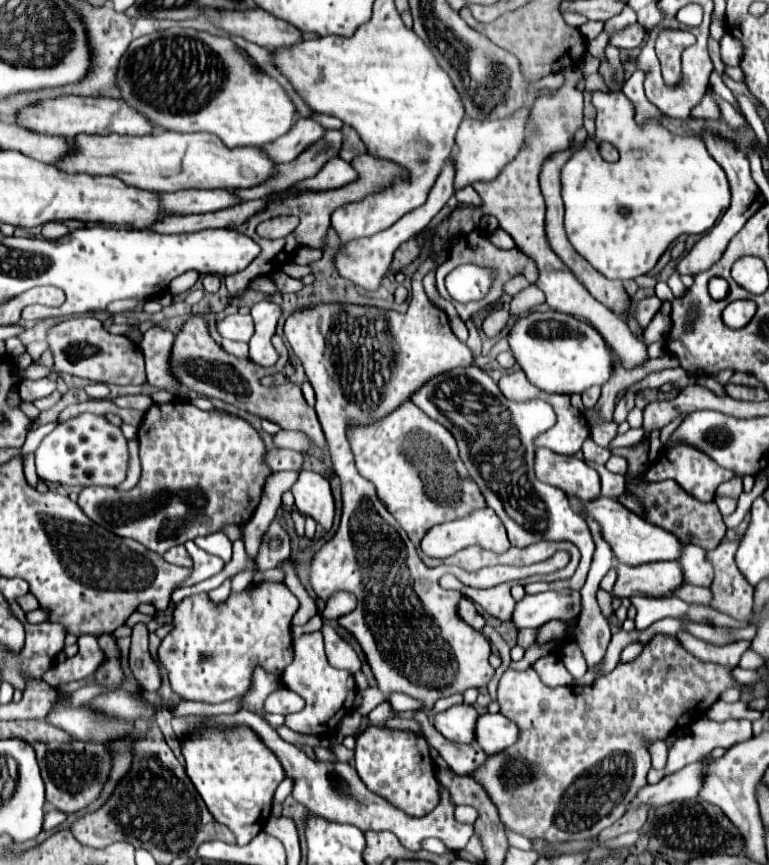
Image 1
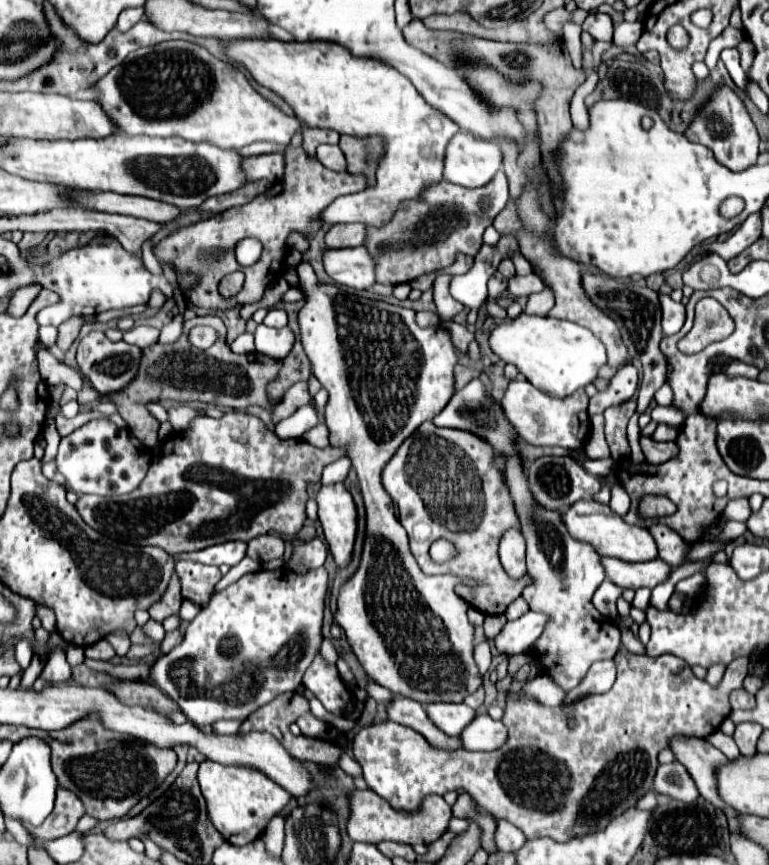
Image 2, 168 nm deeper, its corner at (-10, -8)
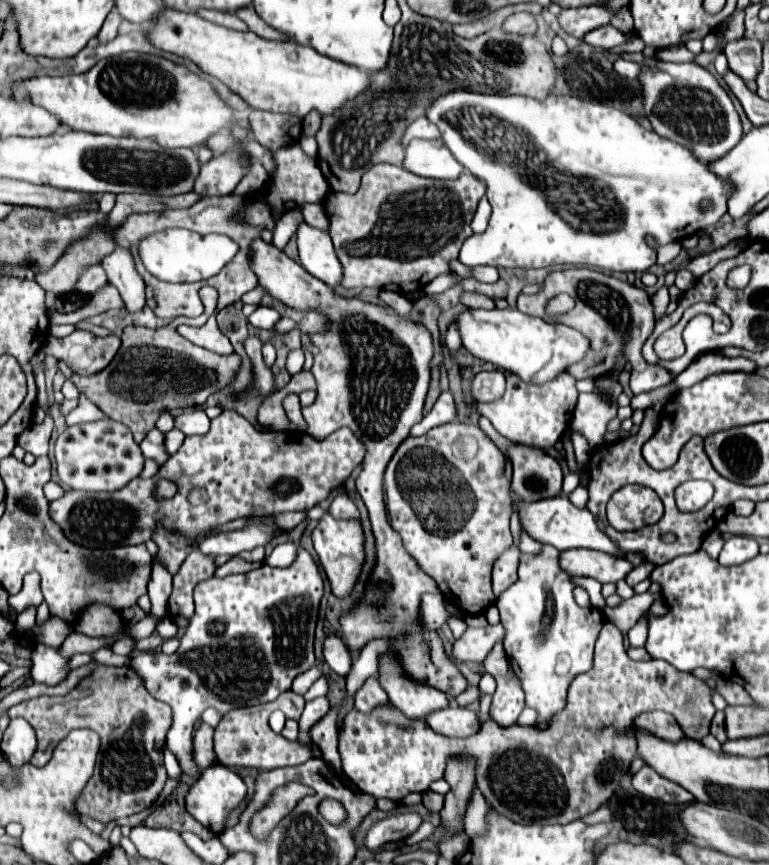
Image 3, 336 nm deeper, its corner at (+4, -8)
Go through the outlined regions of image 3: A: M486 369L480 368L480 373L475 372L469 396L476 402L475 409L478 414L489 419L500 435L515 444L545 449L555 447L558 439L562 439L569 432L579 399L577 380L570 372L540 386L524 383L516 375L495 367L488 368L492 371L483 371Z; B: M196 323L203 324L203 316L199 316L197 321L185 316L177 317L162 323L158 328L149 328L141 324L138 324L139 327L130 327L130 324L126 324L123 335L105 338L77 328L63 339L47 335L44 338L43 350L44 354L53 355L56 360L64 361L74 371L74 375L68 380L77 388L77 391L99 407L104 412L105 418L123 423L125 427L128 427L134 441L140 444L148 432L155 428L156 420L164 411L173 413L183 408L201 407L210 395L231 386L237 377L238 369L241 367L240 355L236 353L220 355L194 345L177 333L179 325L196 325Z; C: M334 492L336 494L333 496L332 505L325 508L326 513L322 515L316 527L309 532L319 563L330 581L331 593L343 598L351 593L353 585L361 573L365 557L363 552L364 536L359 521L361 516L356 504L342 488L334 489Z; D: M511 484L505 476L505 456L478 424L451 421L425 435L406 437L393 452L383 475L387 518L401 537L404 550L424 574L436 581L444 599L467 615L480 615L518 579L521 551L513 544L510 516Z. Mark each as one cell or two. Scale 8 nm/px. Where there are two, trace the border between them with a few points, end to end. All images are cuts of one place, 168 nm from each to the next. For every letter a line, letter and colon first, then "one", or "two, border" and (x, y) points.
A: two, border (506, 373), (504, 375), (504, 389), (501, 395), (488, 401), (476, 402)
B: two, border (121, 336), (119, 348), (103, 369), (88, 376), (74, 374)
C: two, border (329, 508), (328, 510), (337, 518), (353, 517), (358, 520)
D: two, border (513, 544), (502, 551), (492, 563), (490, 583), (495, 598)

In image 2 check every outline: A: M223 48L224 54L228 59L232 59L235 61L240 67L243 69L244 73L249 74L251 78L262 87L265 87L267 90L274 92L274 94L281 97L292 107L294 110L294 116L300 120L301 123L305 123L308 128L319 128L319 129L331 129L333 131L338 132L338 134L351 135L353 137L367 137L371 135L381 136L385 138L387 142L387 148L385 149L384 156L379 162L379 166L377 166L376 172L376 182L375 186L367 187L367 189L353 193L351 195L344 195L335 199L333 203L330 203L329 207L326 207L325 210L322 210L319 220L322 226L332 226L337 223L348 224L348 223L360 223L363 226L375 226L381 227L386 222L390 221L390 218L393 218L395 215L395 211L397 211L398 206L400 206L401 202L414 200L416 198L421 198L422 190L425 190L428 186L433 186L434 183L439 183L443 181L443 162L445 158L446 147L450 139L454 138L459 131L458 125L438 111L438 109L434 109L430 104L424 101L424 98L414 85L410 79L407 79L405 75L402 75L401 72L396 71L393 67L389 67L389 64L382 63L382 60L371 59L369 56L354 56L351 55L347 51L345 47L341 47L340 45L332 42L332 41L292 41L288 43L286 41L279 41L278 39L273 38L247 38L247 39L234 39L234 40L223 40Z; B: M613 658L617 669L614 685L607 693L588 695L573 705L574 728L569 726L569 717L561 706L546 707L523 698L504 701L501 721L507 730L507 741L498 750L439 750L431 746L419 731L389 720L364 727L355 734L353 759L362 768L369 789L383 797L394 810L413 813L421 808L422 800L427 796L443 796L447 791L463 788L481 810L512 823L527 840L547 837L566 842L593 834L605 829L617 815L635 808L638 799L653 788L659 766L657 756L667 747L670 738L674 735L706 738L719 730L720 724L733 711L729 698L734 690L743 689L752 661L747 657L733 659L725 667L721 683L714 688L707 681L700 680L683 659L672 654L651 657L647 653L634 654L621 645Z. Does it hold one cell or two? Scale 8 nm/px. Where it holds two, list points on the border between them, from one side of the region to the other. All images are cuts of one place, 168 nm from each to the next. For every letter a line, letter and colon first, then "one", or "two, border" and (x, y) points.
A: one
B: one

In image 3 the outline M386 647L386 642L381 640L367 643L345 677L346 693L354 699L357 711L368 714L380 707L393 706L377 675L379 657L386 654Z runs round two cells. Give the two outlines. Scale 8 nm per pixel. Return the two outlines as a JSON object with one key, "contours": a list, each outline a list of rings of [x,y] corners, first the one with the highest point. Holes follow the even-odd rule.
{"contours":[[[[373,640],[371,643],[367,643],[360,655],[353,660],[352,670],[348,677],[345,677],[345,688],[348,697],[354,698],[366,679],[377,675],[379,657],[386,654],[386,647],[386,642]]],[[[379,676],[368,677],[354,696],[355,710],[368,714],[380,707],[393,706],[379,681]]]]}

